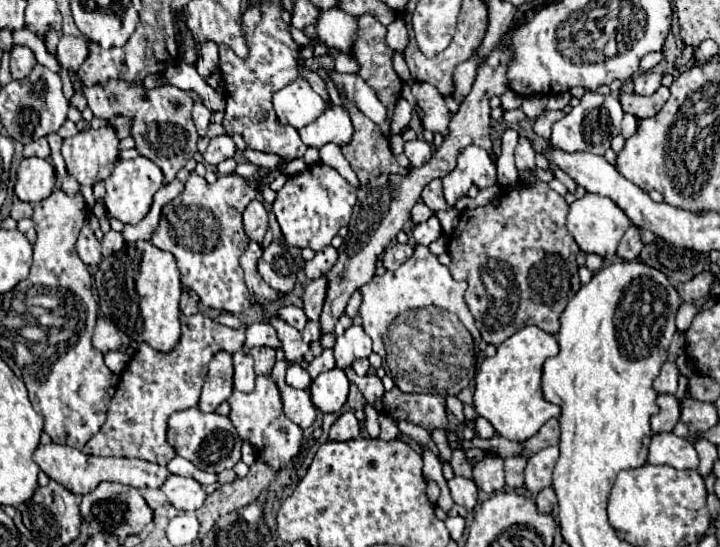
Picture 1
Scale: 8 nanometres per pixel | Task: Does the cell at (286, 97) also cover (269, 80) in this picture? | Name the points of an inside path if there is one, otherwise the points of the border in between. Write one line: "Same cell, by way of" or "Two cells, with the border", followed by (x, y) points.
Two cells, with the border (299, 131), (293, 128), (293, 126), (284, 125), (282, 122), (279, 122), (277, 113), (274, 111), (272, 97), (275, 92), (296, 80), (300, 75)

